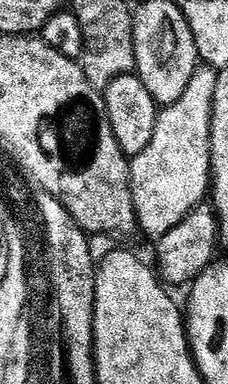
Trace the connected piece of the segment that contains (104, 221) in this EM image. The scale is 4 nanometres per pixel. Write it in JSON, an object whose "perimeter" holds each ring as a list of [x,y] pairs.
{"perimeter":[[[114,130],[90,132],[88,138],[88,198],[72,198],[66,210],[87,234],[105,232],[108,236],[128,236],[137,231],[136,207],[132,197],[132,166],[125,156]]]}

